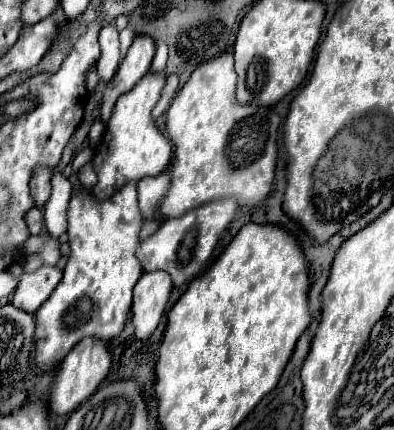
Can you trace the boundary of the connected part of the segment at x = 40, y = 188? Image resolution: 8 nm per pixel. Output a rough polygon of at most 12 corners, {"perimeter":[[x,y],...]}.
{"perimeter":[[38,165],[30,181],[36,207],[44,207],[50,197],[54,171]]}

